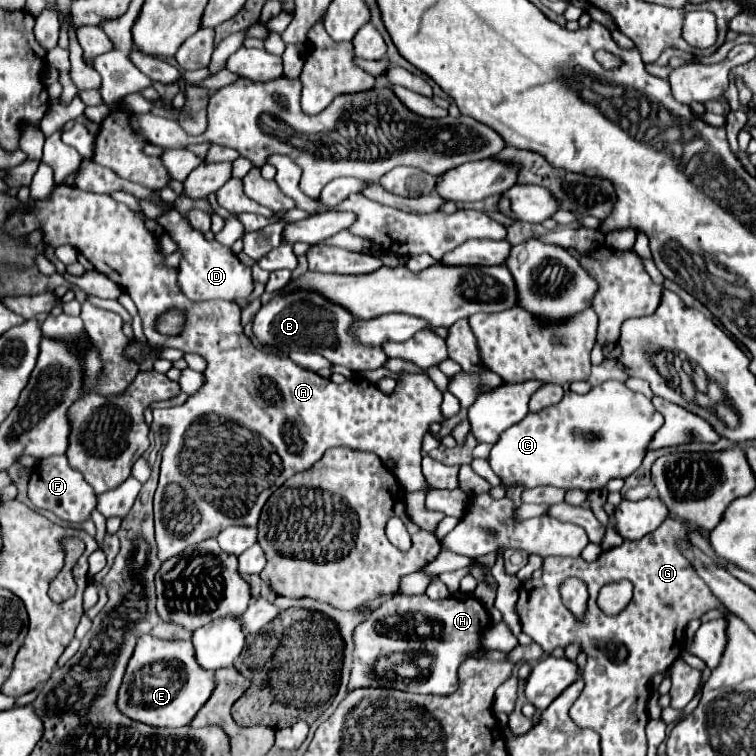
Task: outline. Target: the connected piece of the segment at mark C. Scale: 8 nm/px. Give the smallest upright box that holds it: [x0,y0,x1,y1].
[489,380,663,492]

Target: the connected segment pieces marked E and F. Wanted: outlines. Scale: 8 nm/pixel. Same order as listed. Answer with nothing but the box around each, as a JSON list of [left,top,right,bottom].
[[117,634,213,728],[29,456,97,522]]

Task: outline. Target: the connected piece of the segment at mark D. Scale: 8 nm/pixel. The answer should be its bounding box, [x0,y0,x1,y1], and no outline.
[157,210,253,300]

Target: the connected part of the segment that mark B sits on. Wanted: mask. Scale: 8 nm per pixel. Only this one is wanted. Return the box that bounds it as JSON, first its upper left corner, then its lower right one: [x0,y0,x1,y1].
[253,292,387,372]

